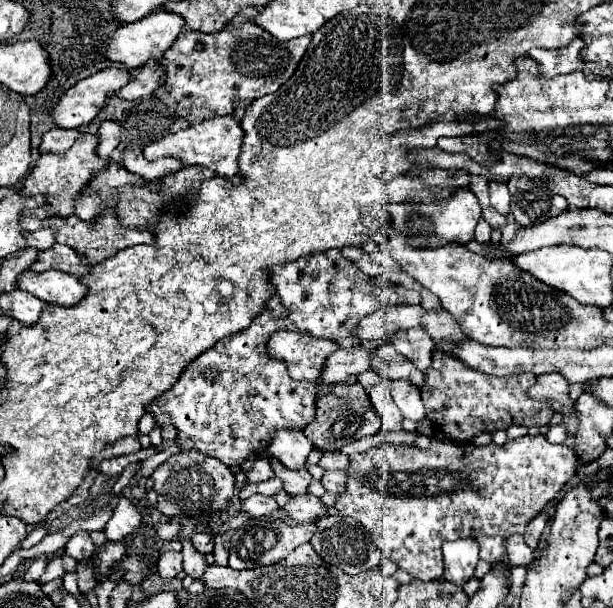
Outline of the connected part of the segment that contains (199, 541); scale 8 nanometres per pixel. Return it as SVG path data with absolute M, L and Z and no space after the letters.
M195 533L195 535L191 537L191 541L193 541L193 547L195 547L199 553L203 553L203 555L213 553L213 535Z

